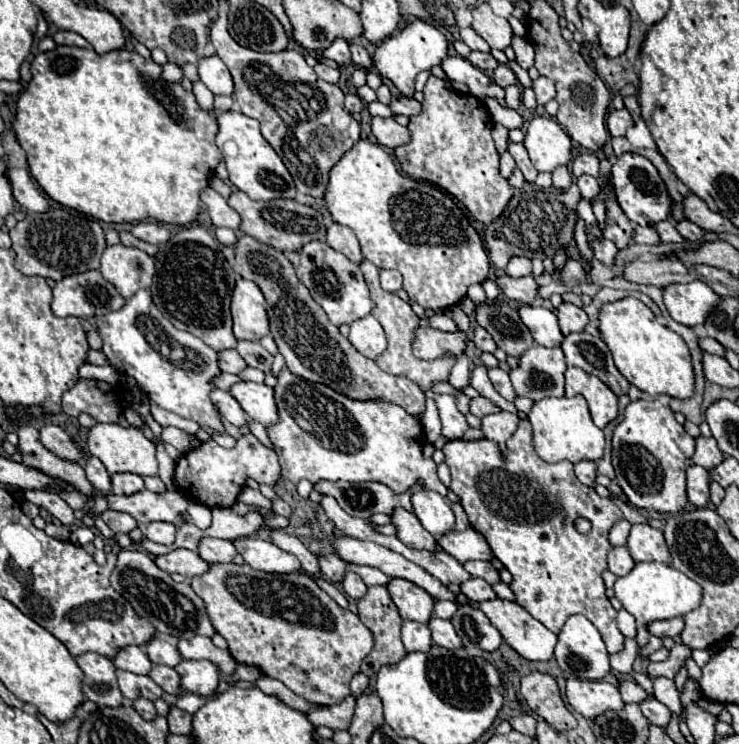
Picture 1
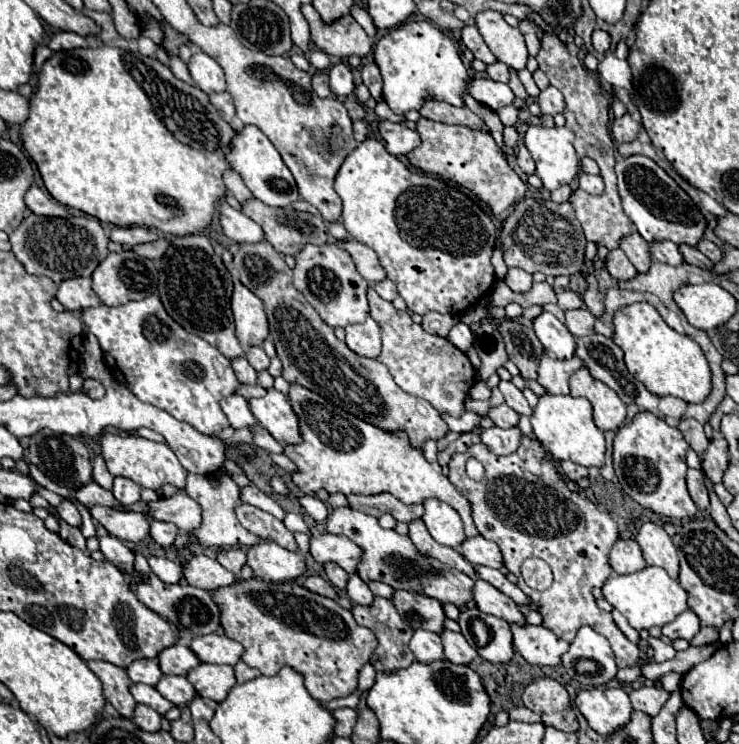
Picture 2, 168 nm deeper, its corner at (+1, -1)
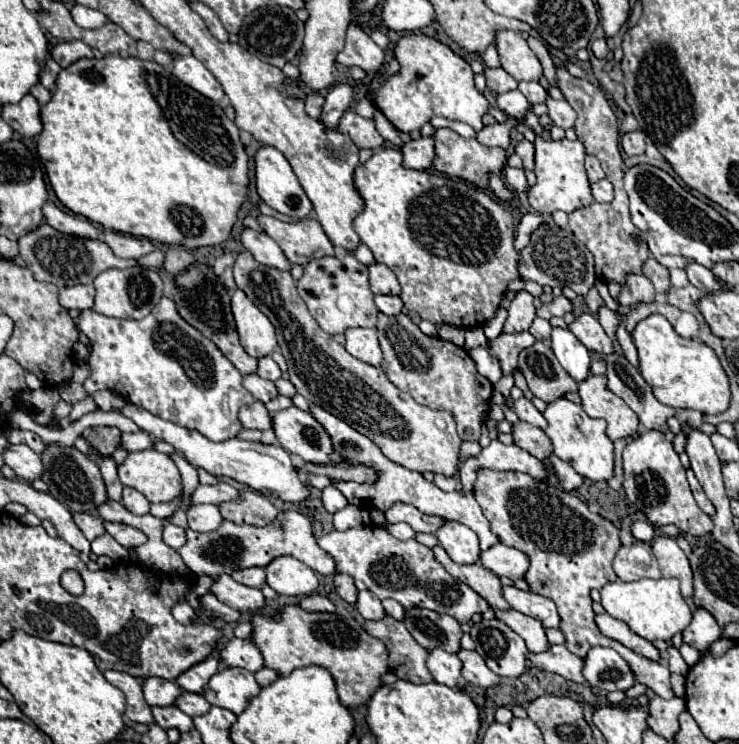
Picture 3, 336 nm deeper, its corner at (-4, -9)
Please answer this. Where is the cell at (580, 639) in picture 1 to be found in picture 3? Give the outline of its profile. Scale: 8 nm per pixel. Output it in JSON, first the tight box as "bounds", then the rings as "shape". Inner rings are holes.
{"bounds":[584,646,636,692],"shape":[[[596,646],[584,658],[584,678],[590,686],[598,686],[604,692],[628,690],[636,684],[636,676],[626,660],[614,648]]]}

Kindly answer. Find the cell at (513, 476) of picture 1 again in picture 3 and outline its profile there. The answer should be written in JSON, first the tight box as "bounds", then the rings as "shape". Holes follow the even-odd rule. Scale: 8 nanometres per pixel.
{"bounds":[474,470,676,700],"shape":[[[482,470],[474,484],[474,496],[500,542],[530,556],[526,580],[532,592],[548,596],[556,602],[558,614],[562,618],[560,630],[566,636],[566,648],[572,654],[584,658],[594,646],[610,646],[622,654],[626,662],[630,662],[630,668],[634,674],[638,674],[640,684],[666,700],[674,698],[676,694],[670,688],[670,670],[664,664],[650,662],[620,642],[602,638],[602,634],[598,634],[598,626],[594,626],[596,614],[592,610],[590,590],[602,588],[604,584],[618,578],[612,570],[612,560],[620,548],[618,528],[600,514],[592,514],[588,506],[572,492],[564,492],[562,488],[550,486],[546,480],[534,480],[522,472],[514,474]]]}

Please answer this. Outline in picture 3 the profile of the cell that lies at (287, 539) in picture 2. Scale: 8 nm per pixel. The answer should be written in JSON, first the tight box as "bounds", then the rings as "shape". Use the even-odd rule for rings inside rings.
{"bounds":[220,490,278,526],"shape":[[[240,490],[238,502],[222,502],[220,512],[224,520],[234,524],[252,524],[252,526],[266,526],[270,524],[278,510],[270,504],[270,500],[252,490]]]}

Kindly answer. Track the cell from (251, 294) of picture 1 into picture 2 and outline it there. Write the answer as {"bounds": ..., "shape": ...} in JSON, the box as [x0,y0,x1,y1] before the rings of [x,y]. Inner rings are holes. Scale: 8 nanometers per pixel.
{"bounds":[231,280,269,346],"shape":[[[235,280],[231,310],[237,326],[237,340],[243,346],[261,346],[263,340],[269,336],[269,324],[263,310],[263,302],[239,280]]]}

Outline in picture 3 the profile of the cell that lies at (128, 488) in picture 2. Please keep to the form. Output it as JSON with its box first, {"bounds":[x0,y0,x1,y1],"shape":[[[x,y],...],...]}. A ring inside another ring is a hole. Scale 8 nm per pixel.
{"bounds":[122,486,150,514],"shape":[[[128,486],[122,492],[122,506],[128,508],[132,514],[148,514],[150,512],[150,502],[146,500],[146,496]]]}

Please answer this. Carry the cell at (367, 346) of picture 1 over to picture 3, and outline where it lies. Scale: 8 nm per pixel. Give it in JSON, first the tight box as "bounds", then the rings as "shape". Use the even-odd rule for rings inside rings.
{"bounds":[344,328,382,366],"shape":[[[350,328],[346,330],[344,336],[346,336],[344,348],[348,350],[348,354],[370,366],[380,366],[382,350],[378,346],[376,328]]]}

